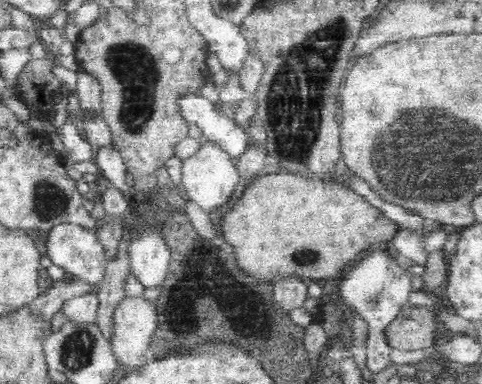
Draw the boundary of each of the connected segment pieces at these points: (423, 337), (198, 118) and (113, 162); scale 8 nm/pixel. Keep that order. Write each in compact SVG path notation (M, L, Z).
M406 302L385 330L390 347L398 351L422 351L432 347L438 328L436 319L433 306L413 306Z
M184 95L179 105L182 116L194 122L209 138L209 144L218 144L233 160L240 158L254 142L244 129L222 111L216 110L214 102L200 95Z
M113 143L100 146L94 162L98 164L102 174L104 174L112 186L120 189L123 193L128 192L129 189L134 192L132 187L126 183L126 163L124 163L122 155Z

